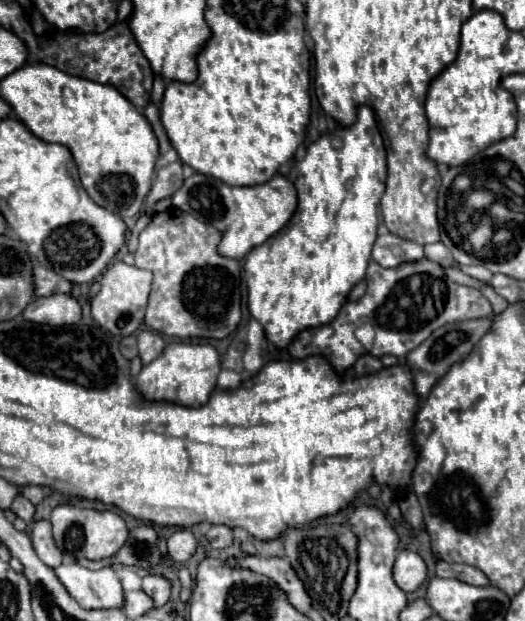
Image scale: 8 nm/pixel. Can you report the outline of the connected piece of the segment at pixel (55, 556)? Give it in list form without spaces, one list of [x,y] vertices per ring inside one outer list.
[[[39,520],[33,524],[33,534],[31,534],[33,548],[39,556],[41,562],[45,562],[51,568],[57,568],[63,562],[63,554],[55,546],[55,540],[51,536],[51,522],[49,520]]]

